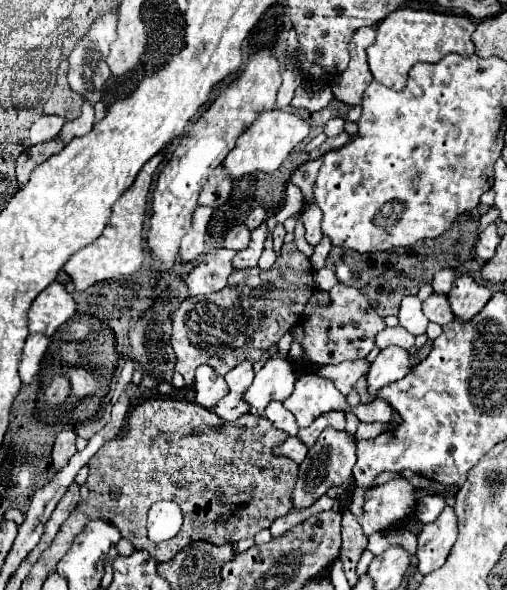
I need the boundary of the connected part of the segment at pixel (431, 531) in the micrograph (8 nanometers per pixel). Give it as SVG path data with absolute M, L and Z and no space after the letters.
M450 506L442 510L442 514L430 522L424 524L418 534L418 570L422 574L428 574L442 566L442 562L448 558L450 548L454 546L458 536L458 518Z

